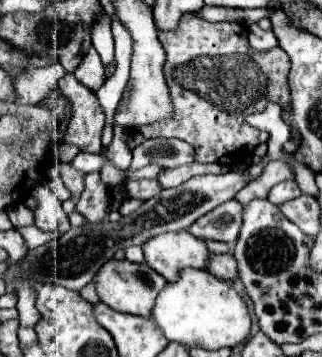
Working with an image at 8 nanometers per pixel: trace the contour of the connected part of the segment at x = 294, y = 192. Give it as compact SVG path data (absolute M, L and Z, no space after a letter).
M285 180L285 182L275 184L275 186L269 190L267 198L269 198L269 202L273 202L273 204L283 204L283 202L287 202L287 200L291 200L291 198L301 196L301 194L303 194L303 192L301 192L301 188L297 186L295 180Z

